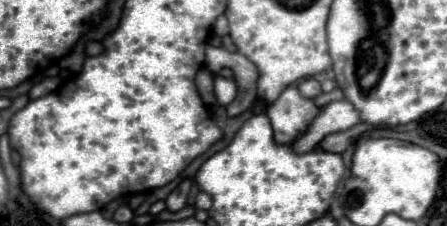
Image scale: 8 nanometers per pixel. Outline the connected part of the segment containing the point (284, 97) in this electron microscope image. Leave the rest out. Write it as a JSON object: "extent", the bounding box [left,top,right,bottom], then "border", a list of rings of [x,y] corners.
{"extent":[267,86,319,144],"border":[[[289,86],[281,92],[281,96],[267,108],[267,116],[271,118],[275,140],[281,144],[291,144],[297,134],[305,132],[319,108],[313,100],[303,98],[297,86]]]}

